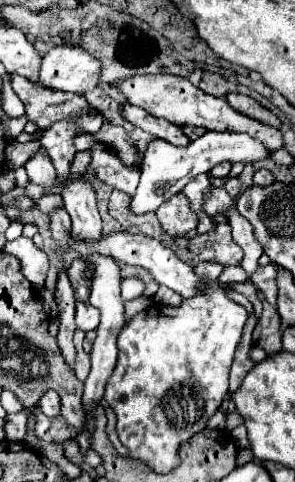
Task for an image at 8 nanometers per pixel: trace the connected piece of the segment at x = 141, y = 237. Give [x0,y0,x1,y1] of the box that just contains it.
[71,232,197,298]

